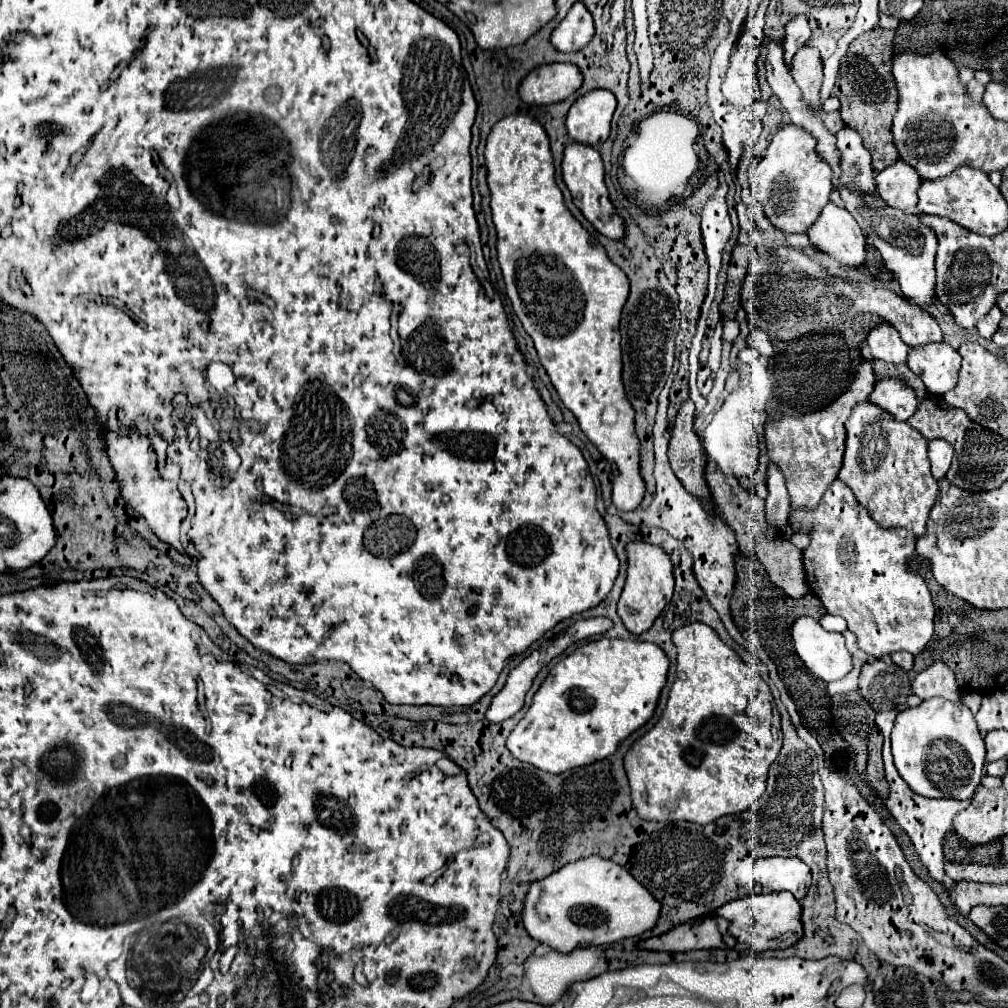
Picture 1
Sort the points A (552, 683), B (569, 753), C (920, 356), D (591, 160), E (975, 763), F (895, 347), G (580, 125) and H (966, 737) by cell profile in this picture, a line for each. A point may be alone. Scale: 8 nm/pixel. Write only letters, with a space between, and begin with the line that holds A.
A B
C
D
E H
F
G

